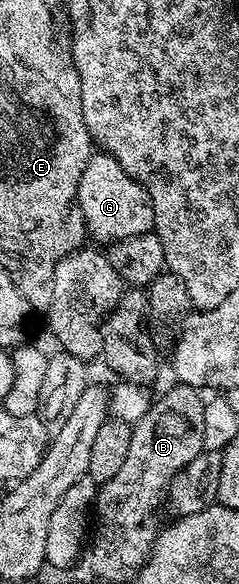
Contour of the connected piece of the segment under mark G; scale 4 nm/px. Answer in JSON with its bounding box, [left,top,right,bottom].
[77,152,154,243]

